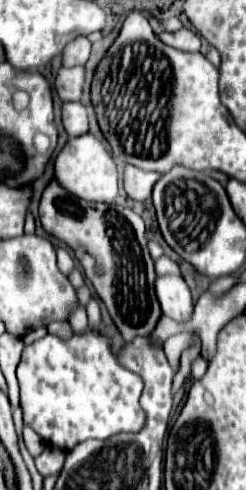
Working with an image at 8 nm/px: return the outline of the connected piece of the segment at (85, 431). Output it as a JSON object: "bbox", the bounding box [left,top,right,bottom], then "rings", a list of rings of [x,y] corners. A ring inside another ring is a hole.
{"bbox":[16,327,144,451],"rings":[[[86,327],[84,333],[72,333],[70,339],[46,335],[44,339],[28,345],[22,353],[16,375],[20,383],[24,423],[30,425],[48,445],[60,447],[62,451],[70,451],[86,439],[108,439],[122,431],[136,433],[144,425],[144,411],[140,407],[140,395],[144,389],[142,379],[122,367],[118,355],[112,351],[112,341],[92,327]]]}

